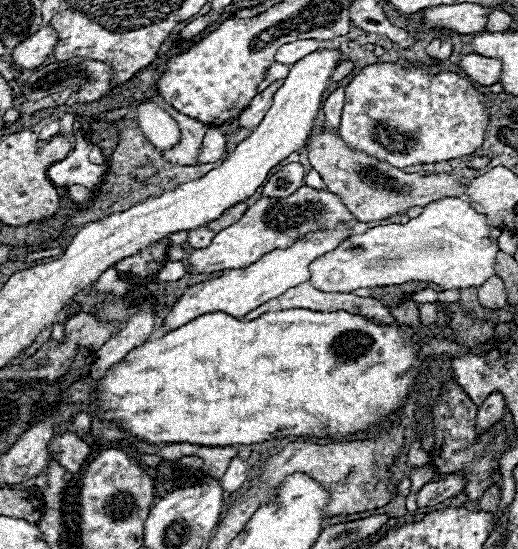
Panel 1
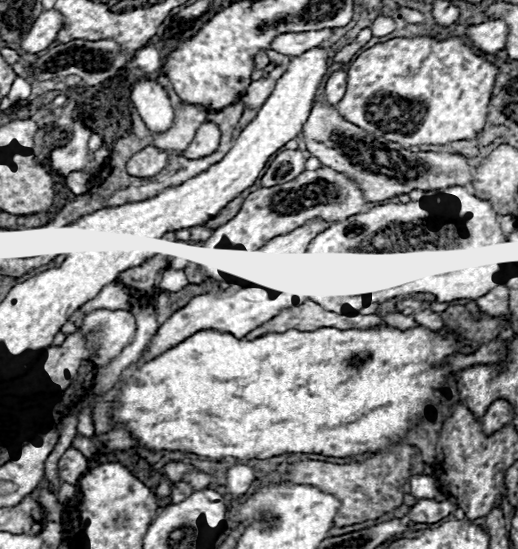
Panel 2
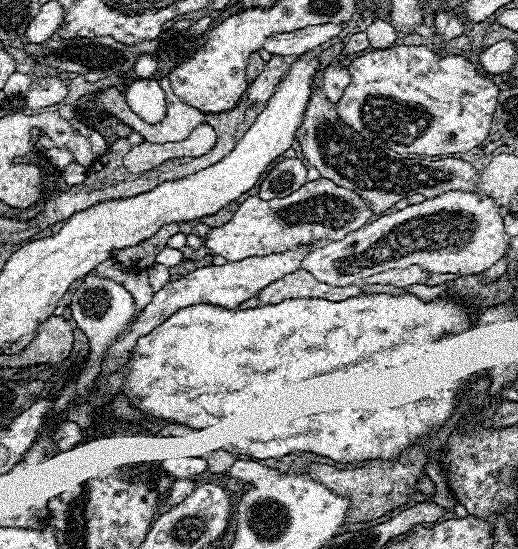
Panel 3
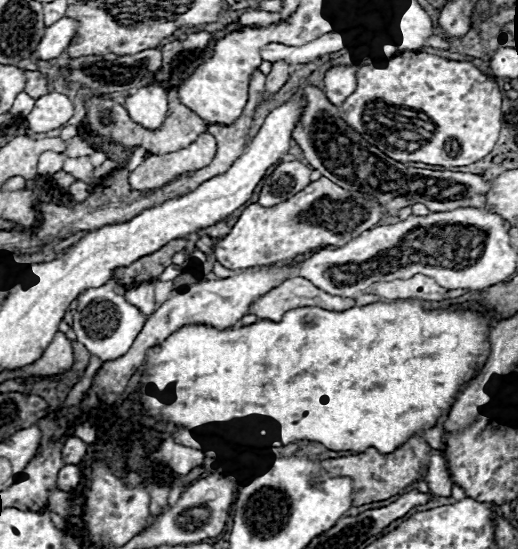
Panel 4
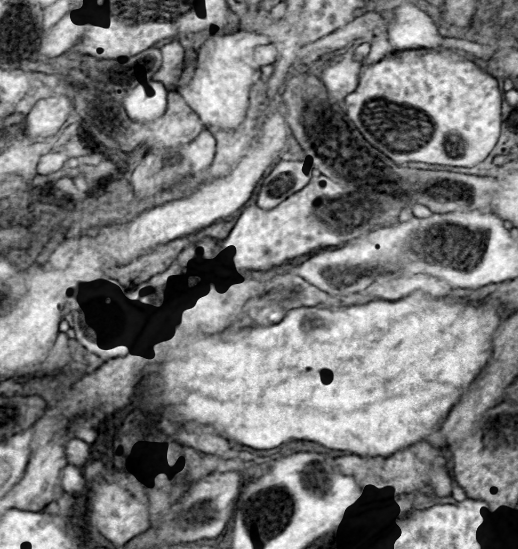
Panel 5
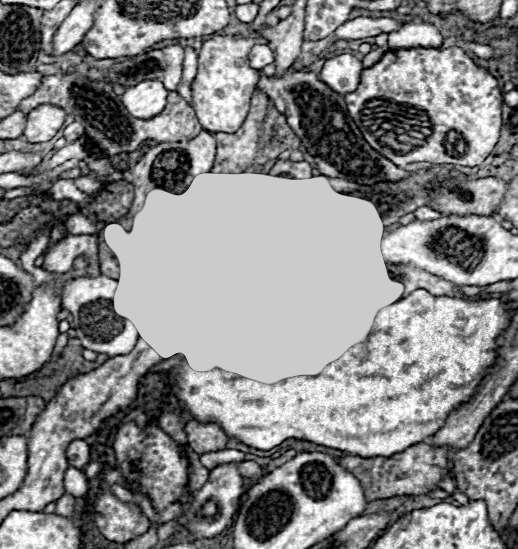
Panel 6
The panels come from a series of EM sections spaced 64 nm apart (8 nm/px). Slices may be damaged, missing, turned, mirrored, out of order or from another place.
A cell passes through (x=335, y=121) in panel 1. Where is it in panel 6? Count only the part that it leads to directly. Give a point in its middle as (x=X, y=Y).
(x=342, y=73)

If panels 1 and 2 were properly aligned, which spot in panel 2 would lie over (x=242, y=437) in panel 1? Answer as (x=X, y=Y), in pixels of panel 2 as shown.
(x=243, y=450)

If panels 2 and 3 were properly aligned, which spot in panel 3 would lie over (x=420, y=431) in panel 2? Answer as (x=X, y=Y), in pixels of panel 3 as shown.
(x=423, y=434)

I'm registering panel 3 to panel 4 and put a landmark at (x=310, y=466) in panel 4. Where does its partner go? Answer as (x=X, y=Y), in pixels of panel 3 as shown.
(x=313, y=479)

